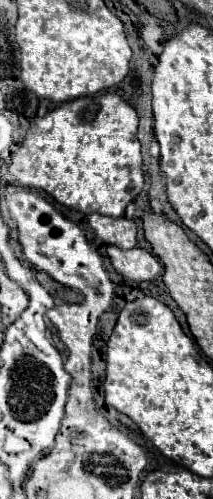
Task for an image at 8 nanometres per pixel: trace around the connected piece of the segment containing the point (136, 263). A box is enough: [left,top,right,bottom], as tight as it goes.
[108,246,164,282]

